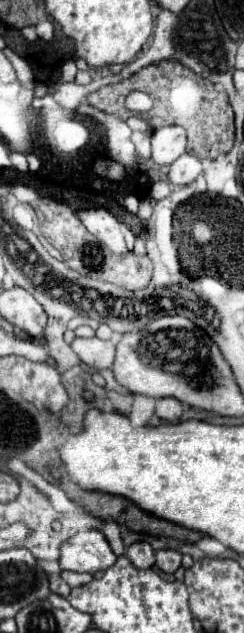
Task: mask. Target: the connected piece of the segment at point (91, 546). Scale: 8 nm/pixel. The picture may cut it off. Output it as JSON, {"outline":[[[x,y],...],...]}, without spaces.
{"outline":[[[80,531],[60,547],[60,569],[76,571],[76,573],[98,573],[112,563],[116,563],[116,555],[106,543],[102,531]]]}

